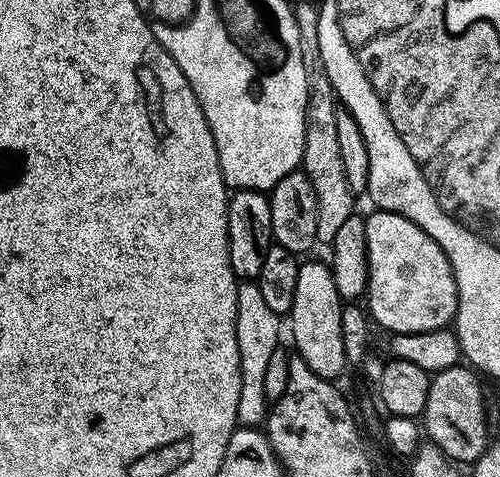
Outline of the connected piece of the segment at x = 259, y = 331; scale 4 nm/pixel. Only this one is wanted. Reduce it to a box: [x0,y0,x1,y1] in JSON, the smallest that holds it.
[236,281,280,428]

